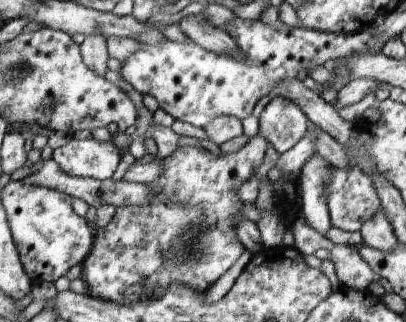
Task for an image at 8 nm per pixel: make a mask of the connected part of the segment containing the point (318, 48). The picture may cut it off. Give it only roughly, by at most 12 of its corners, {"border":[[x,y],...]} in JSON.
{"border":[[236,18],[240,56],[163,38],[121,76],[175,120],[240,121],[300,69],[388,43]]}

